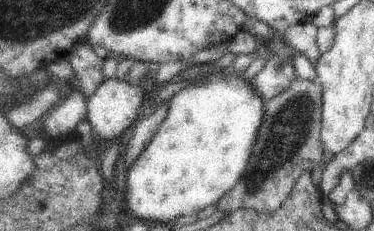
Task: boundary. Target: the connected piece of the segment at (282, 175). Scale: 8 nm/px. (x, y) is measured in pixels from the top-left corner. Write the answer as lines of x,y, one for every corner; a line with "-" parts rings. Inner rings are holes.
297,78
291,82
289,90
286,90
277,96
273,102
267,104
267,114
265,122
261,126
261,134
253,152
253,158
249,162
247,172
243,174
241,182
226,194
221,202
218,202
219,208
225,212
232,212
241,209
255,208
263,213
277,212
289,200
289,194
299,177
302,174
309,174
319,165
322,160
323,146
321,146
320,128
322,125
322,86
316,80

